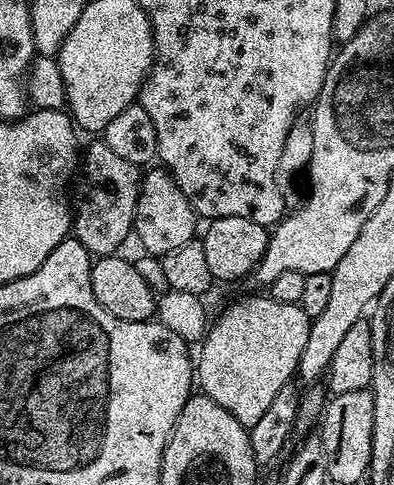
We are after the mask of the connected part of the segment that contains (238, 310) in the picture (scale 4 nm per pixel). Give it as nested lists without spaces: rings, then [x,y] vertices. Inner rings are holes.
[[[269,294],[250,296],[247,300],[238,300],[231,308],[226,308],[218,316],[218,321],[207,327],[205,336],[200,341],[202,349],[196,352],[196,384],[201,395],[212,398],[236,422],[249,430],[253,424],[260,422],[261,416],[272,406],[280,386],[295,379],[300,354],[304,354],[304,342],[308,342],[312,317],[304,314],[301,304],[276,302]]]

